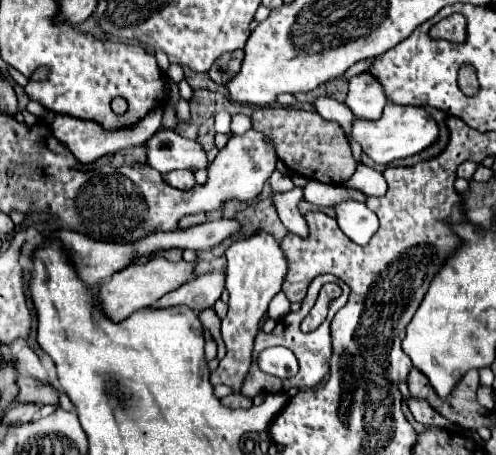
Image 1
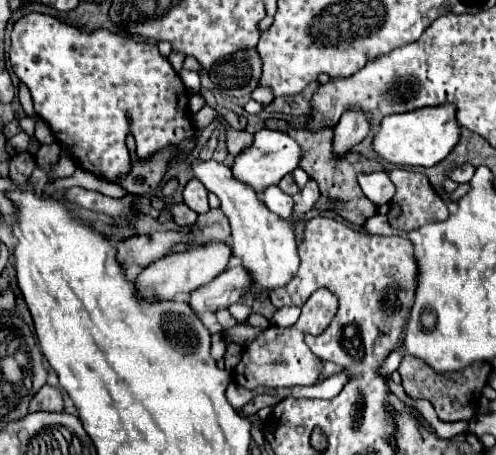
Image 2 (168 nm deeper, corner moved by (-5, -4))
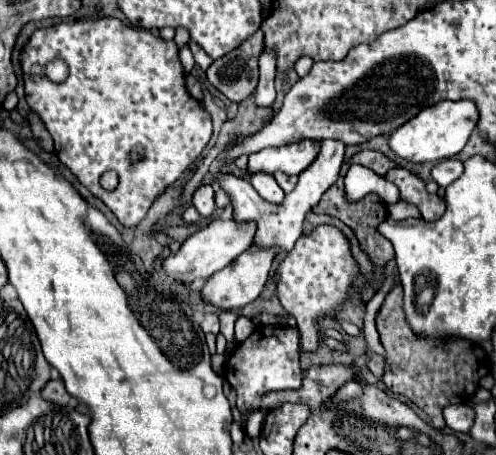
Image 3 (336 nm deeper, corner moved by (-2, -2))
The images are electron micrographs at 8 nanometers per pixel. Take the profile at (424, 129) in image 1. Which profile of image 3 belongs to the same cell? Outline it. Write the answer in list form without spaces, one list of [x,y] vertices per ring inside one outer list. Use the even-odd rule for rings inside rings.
[[[443,100],[419,112],[413,120],[405,122],[401,128],[389,134],[389,146],[397,156],[409,162],[439,162],[451,158],[463,150],[473,128],[477,126],[479,110],[471,100]]]

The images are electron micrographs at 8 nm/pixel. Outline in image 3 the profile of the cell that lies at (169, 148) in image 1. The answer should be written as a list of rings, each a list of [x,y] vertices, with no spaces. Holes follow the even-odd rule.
[[[323,140],[321,142],[321,152],[317,156],[317,160],[299,174],[299,182],[293,188],[293,192],[285,194],[281,204],[269,204],[267,200],[263,200],[255,188],[249,184],[247,178],[237,178],[233,174],[217,174],[217,182],[219,186],[231,196],[231,204],[233,204],[233,212],[235,212],[235,220],[237,222],[249,222],[255,220],[257,222],[257,234],[255,234],[255,244],[257,248],[265,248],[265,246],[273,246],[273,248],[283,248],[283,250],[291,250],[297,242],[297,238],[301,236],[301,226],[305,220],[305,214],[321,200],[321,196],[325,194],[325,190],[329,186],[333,186],[337,182],[341,164],[343,164],[343,152],[345,152],[345,144],[343,142],[335,142],[335,140]]]

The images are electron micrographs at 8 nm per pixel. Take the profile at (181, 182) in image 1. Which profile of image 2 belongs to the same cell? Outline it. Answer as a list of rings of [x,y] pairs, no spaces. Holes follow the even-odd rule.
[[[192,178],[186,186],[184,186],[184,204],[190,206],[194,212],[198,214],[204,214],[210,210],[208,206],[208,192],[204,188],[204,184],[200,184],[200,180]]]

